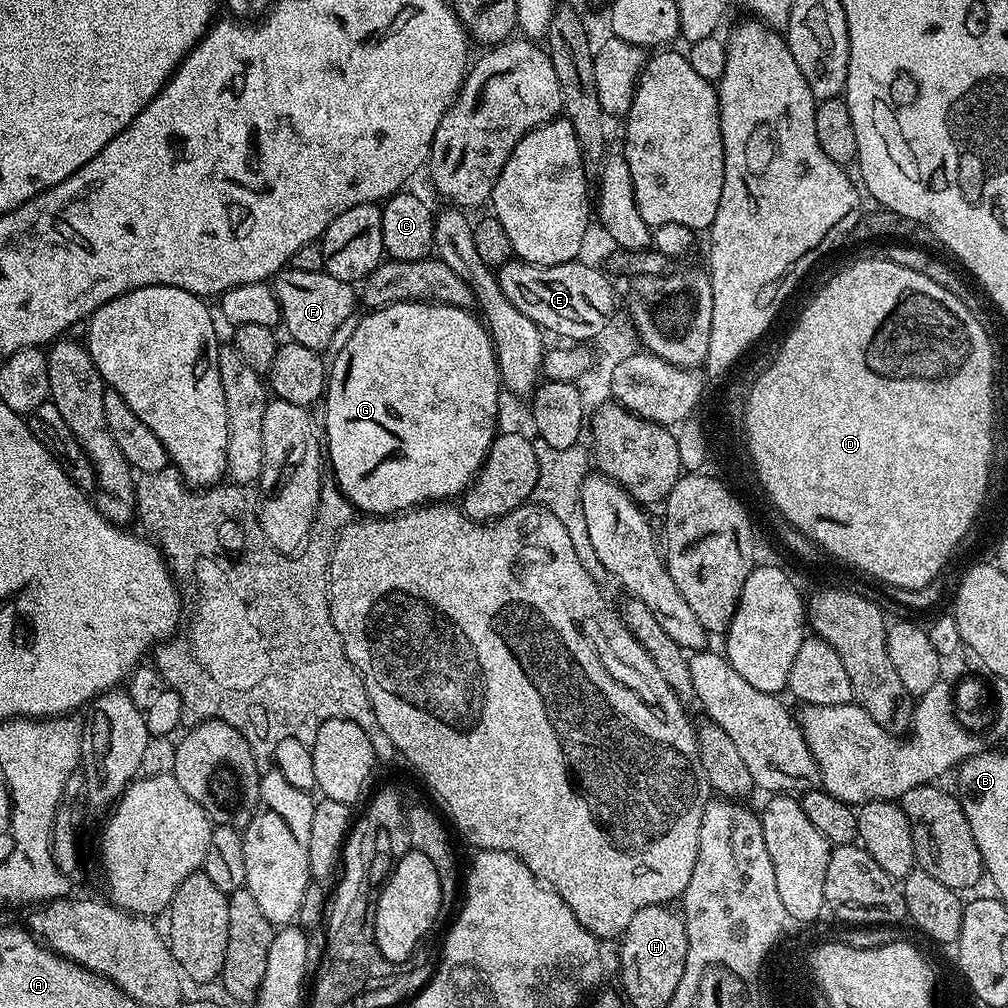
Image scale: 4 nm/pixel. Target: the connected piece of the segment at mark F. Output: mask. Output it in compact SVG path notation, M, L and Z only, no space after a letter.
M291 266L285 267L275 277L274 291L280 307L282 328L292 335L289 336L291 343L301 344L321 354L327 353L336 331L348 319L353 319L352 311L358 308L357 289L349 281L334 278L326 271L307 272Z

